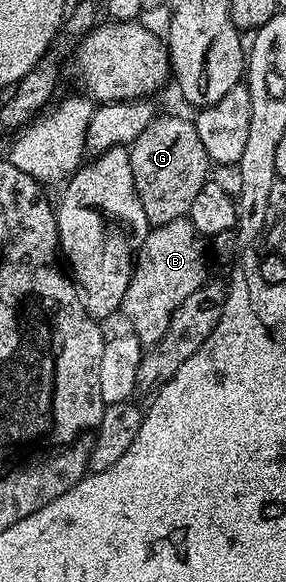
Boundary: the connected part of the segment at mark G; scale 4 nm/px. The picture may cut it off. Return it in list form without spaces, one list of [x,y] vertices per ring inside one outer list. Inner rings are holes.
[[[162,115],[145,125],[129,147],[135,192],[151,225],[184,218],[190,212],[193,197],[197,197],[201,185],[209,181],[208,155],[194,122],[179,115]]]

